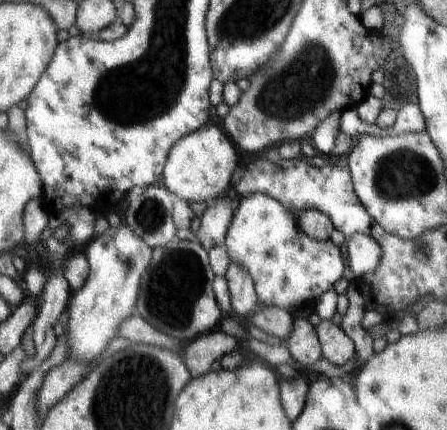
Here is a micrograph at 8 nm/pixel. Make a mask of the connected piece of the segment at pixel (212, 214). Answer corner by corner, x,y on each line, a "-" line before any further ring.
231,192
210,202
200,219
201,224
195,238
206,250
210,250
211,247
225,248
226,235
233,215
228,203
230,197
234,197

